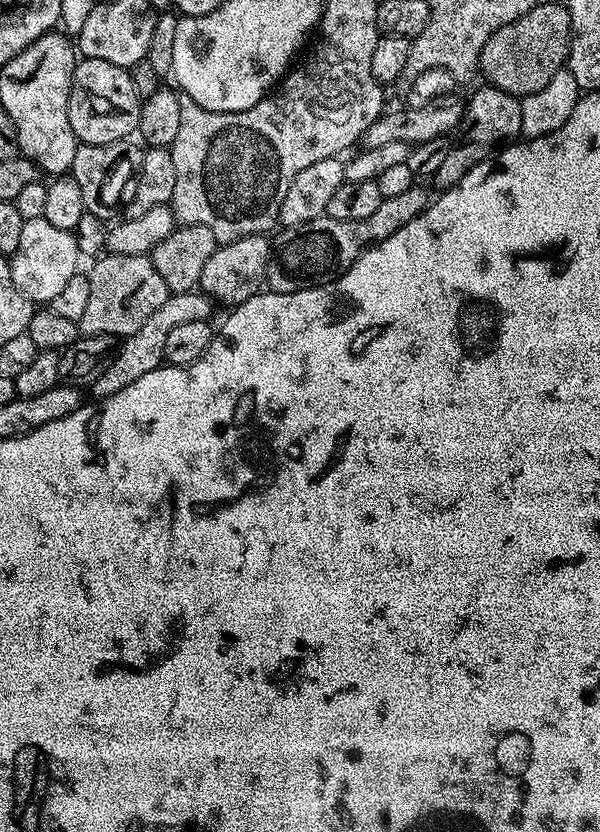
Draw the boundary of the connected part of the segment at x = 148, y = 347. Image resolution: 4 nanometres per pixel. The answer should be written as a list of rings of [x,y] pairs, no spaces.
[[[199,290],[171,293],[166,302],[162,302],[162,306],[158,306],[158,310],[154,310],[154,314],[146,318],[146,322],[142,322],[139,330],[134,330],[134,334],[123,337],[114,362],[110,362],[106,374],[102,374],[102,378],[98,378],[95,384],[91,385],[90,392],[93,392],[93,397],[103,398],[110,394],[118,394],[118,390],[126,390],[126,386],[150,374],[150,370],[161,367],[165,363],[166,337],[182,322],[208,320],[212,308],[214,309],[213,301]]]

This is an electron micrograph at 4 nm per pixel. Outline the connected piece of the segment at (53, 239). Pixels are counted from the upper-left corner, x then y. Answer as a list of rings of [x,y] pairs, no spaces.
[[[43,216],[24,221],[22,238],[10,254],[14,286],[18,286],[18,290],[26,299],[40,306],[47,305],[64,289],[68,279],[74,278],[74,274],[81,267],[80,263],[82,257],[75,235],[66,230],[58,230],[58,226],[46,222]]]

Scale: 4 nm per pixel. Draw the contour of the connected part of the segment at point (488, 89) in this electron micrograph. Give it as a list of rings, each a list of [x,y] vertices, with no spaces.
[[[483,86],[472,97],[467,97],[464,118],[462,121],[463,131],[468,131],[461,144],[452,144],[450,154],[442,161],[439,170],[434,170],[430,177],[433,189],[443,190],[453,188],[478,162],[487,160],[489,156],[496,155],[501,148],[513,143],[522,133],[522,106],[521,97],[512,96],[506,90],[498,90],[491,86]]]

